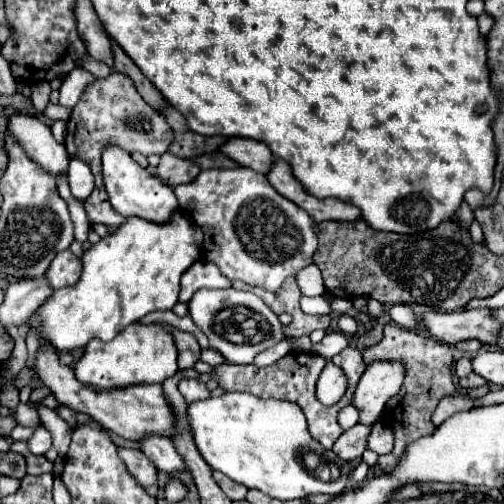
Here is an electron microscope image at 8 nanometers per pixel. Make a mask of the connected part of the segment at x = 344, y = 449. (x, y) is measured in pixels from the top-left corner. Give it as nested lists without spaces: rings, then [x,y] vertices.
[[[357,423],[351,429],[343,431],[343,435],[335,441],[333,451],[337,457],[341,457],[343,461],[351,461],[351,459],[361,459],[363,451],[365,451],[365,441],[369,435],[369,427]]]

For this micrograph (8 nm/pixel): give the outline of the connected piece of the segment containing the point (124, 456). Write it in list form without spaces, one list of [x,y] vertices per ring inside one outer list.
[[[119,447],[119,457],[121,461],[125,461],[127,471],[139,481],[139,485],[149,493],[149,495],[157,495],[157,469],[155,465],[139,451],[139,449],[125,449]]]

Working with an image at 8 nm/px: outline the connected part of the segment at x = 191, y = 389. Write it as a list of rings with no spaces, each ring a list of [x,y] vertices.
[[[183,379],[183,381],[179,383],[179,391],[181,391],[181,395],[185,397],[187,403],[209,397],[209,389],[205,387],[205,383],[201,383],[201,381],[197,381],[197,379]]]

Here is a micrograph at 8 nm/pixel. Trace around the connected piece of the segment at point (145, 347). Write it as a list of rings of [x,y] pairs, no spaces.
[[[135,323],[123,329],[123,333],[119,333],[119,337],[115,337],[113,341],[91,341],[91,345],[87,345],[83,357],[75,365],[75,375],[87,385],[111,389],[139,383],[163,383],[177,369],[177,345],[173,333],[159,323]]]

